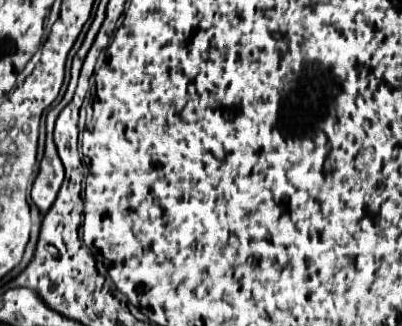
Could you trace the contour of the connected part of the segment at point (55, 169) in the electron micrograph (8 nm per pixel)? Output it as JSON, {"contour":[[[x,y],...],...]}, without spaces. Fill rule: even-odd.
{"contour":[[[63,104],[55,106],[47,116],[45,156],[41,160],[41,168],[39,168],[39,174],[37,174],[33,190],[31,190],[31,198],[37,204],[37,208],[41,210],[41,214],[45,214],[53,206],[53,202],[57,198],[57,192],[63,184],[63,164],[57,156],[57,148],[55,148],[55,142],[53,142],[53,122],[55,122],[55,118],[61,110],[63,110]]]}

